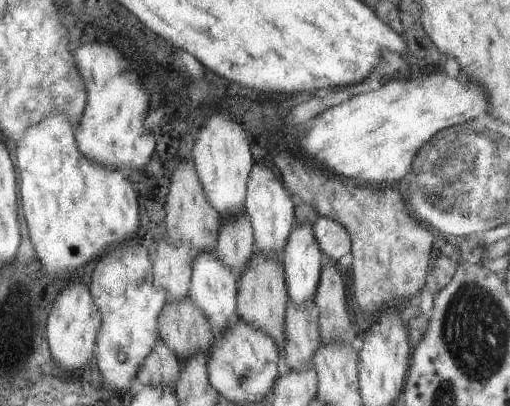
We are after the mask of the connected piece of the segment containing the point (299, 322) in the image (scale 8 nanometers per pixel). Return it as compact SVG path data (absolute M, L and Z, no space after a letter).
M313 300L303 306L293 306L289 303L286 312L285 330L284 345L281 349L285 354L285 361L290 371L303 372L308 369L308 366L313 365L313 357L322 345L318 327L318 310L315 308Z

